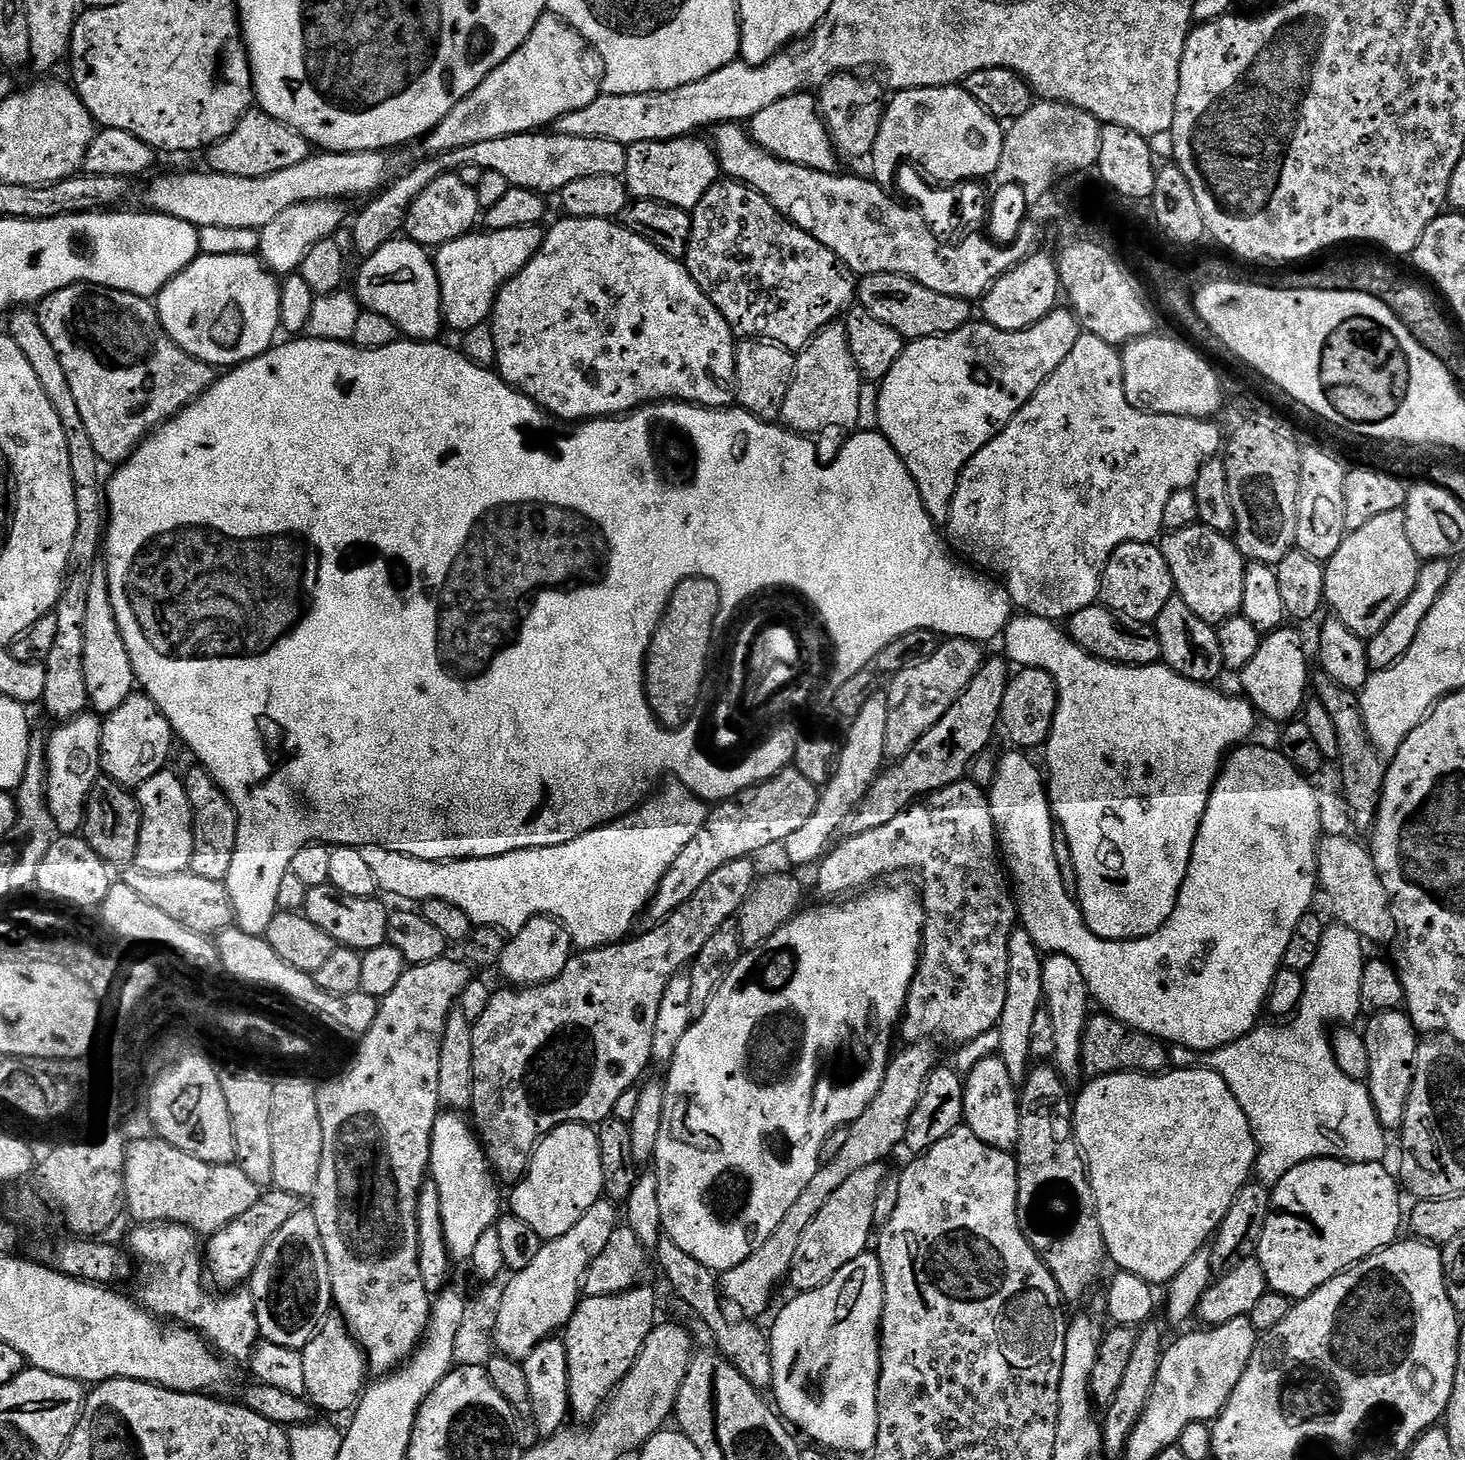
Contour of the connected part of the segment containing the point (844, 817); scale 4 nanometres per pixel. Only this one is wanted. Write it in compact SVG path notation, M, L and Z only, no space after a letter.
M873 694L870 702L866 702L866 706L862 706L862 710L858 710L856 717L847 725L848 737L845 738L844 744L842 740L842 747L838 752L838 763L828 783L823 785L814 814L806 821L806 826L802 826L802 830L794 830L794 834L790 834L790 838L784 840L782 851L788 855L790 863L815 865L837 839L836 831L843 824L845 827L849 823L852 813L885 767L887 717L887 695Z

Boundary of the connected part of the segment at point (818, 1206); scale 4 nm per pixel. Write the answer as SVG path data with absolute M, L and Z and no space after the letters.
M928 1042L911 1044L905 1047L901 1056L896 1054L889 1059L882 1086L878 1086L878 1094L874 1094L874 1102L870 1102L870 1106L862 1110L853 1124L847 1125L846 1142L838 1153L838 1158L823 1165L816 1171L814 1178L810 1178L806 1190L798 1194L798 1202L794 1202L794 1206L786 1210L786 1218L778 1222L778 1230L774 1230L774 1234L770 1234L770 1238L766 1238L766 1242L762 1242L762 1246L758 1246L758 1250L754 1250L754 1254L746 1258L746 1262L738 1262L738 1266L726 1270L719 1277L723 1299L728 1302L733 1300L745 1317L760 1318L756 1316L762 1315L771 1306L776 1287L791 1277L794 1253L802 1242L802 1234L806 1234L810 1222L818 1218L818 1210L822 1210L822 1206L830 1202L830 1194L834 1194L834 1190L838 1190L838 1186L842 1186L842 1182L846 1182L846 1178L851 1178L857 1170L887 1161L887 1156L904 1144L910 1114L914 1114L918 1098L922 1098L926 1078L938 1064L932 1047Z

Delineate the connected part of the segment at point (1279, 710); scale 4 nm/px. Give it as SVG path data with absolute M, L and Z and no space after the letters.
M1280 628L1277 632L1272 632L1261 639L1258 646L1258 654L1238 673L1238 680L1244 687L1243 695L1249 704L1256 709L1261 717L1268 720L1280 720L1279 722L1292 722L1301 715L1306 703L1306 697L1310 692L1310 676L1308 680L1308 656L1304 653L1304 644L1300 641L1300 636L1292 628Z

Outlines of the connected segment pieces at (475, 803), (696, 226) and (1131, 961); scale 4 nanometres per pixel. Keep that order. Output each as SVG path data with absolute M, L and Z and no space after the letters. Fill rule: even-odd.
M288 338L285 344L277 343L262 355L227 369L213 382L210 390L203 392L193 404L185 406L179 414L147 436L133 450L131 456L113 471L116 473L113 474L112 481L109 484L107 481L106 484L106 535L102 560L108 565L110 602L114 602L114 618L118 618L118 630L122 630L122 642L126 642L130 666L134 666L137 685L144 695L156 703L158 710L162 710L166 722L170 722L175 739L179 743L181 740L196 755L195 763L204 768L210 774L210 778L214 778L214 782L218 782L218 786L234 806L238 818L238 842L234 846L234 862L230 862L230 874L226 883L236 915L235 927L246 934L264 935L270 926L270 918L274 918L278 910L278 890L282 887L282 878L286 878L290 871L294 854L298 854L298 850L302 850L302 846L307 844L322 843L358 849L375 846L423 860L481 860L510 854L514 850L562 846L566 842L574 842L574 838L590 830L601 828L604 824L611 824L613 820L628 815L649 795L648 783L666 775L667 772L673 772L676 775L673 777L679 783L705 802L729 800L740 791L761 784L763 780L774 778L789 767L794 760L798 739L796 731L800 728L802 718L805 715L814 715L816 708L822 707L823 704L831 705L838 686L842 686L846 678L865 671L875 661L876 655L886 646L890 646L890 642L894 642L894 638L902 638L902 634L910 634L910 630L930 628L944 638L985 642L984 640L992 640L995 636L997 639L1014 615L1014 605L1008 597L1008 589L997 583L991 575L981 574L975 567L961 562L950 551L941 529L940 532L936 529L939 528L937 521L933 520L922 502L910 470L906 470L894 446L890 446L890 442L879 430L857 431L852 434L856 436L850 437L841 446L840 453L829 464L820 465L820 460L816 457L816 448L809 437L779 423L762 421L739 406L702 408L698 404L660 402L645 404L643 408L619 418L565 422L557 420L519 390L509 386L500 377L499 372L478 366L474 361L467 360L463 352L455 347L447 348L440 343L401 338L382 350L366 350L356 347L351 342L343 344L311 338ZM691 576L712 579L719 585L720 604L713 626L713 636L717 643L723 642L726 646L733 646L728 666L728 676L732 684L711 684L711 679L705 679L696 707L690 712L687 722L675 730L669 730L661 727L644 693L645 656L652 635L671 602L675 588ZM731 690L744 697L736 708L736 718L723 718L718 709Z
M721 178L716 181L714 186L710 186L710 190L706 190L706 194L702 194L702 202L698 202L698 206L691 209L691 213L690 242L688 243L688 252L682 258L683 263L688 265L688 273L692 275L694 282L698 282L698 286L704 291L706 298L710 298L710 302L722 314L722 318L726 318L726 322L732 327L733 337L745 340L772 340L796 354L800 349L806 347L826 325L837 323L848 309L857 303L858 277L856 273L850 271L840 261L838 254L834 254L834 250L826 250L826 246L822 246L822 242L814 239L809 232L804 232L798 226L790 223L765 196L758 194L758 190L754 190L749 184Z
M1241 746L1231 753L1225 759L1220 775L1216 778L1216 785L1212 787L1212 793L1208 799L1208 805L1206 806L1206 814L1202 818L1200 823L1200 829L1198 830L1198 838L1194 842L1194 850L1192 851L1192 857L1190 858L1190 866L1186 870L1186 878L1182 882L1182 890L1178 894L1178 902L1174 906L1174 914L1170 914L1168 921L1162 925L1154 934L1149 936L1143 936L1137 940L1103 940L1098 938L1098 934L1094 934L1086 926L1084 921L1084 915L1080 909L1079 903L1074 899L1073 893L1066 890L1064 885L1064 879L1062 878L1062 870L1058 870L1058 858L1054 858L1054 838L1058 834L1057 825L1054 823L1054 817L1052 815L1052 806L1048 803L1048 789L1046 787L1046 776L1043 771L1040 772L1036 769L1036 764L1031 760L1031 755L1025 754L1020 750L1008 750L1008 753L1004 757L999 757L998 763L996 765L996 775L992 778L992 783L987 789L988 801L990 802L990 814L994 818L994 826L996 827L996 838L998 841L998 847L1002 853L1003 863L1006 865L1007 875L1010 877L1011 887L1014 889L1014 895L1016 897L1016 910L1018 913L1018 920L1022 927L1030 934L1030 938L1034 938L1034 942L1040 947L1041 953L1051 954L1057 956L1058 954L1066 954L1066 958L1074 958L1074 962L1078 962L1078 970L1082 970L1082 978L1086 978L1086 986L1088 987L1088 995L1093 1001L1096 1000L1101 1004L1103 1011L1109 1016L1113 1016L1118 1022L1122 1022L1126 1026L1130 1026L1134 1030L1139 1032L1145 1032L1148 1036L1153 1036L1155 1040L1159 1040L1168 1046L1179 1046L1181 1048L1190 1048L1193 1052L1212 1052L1216 1048L1221 1048L1227 1044L1232 1044L1238 1038L1242 1038L1247 1032L1251 1032L1253 1028L1257 1027L1258 1021L1256 1020L1260 1016L1260 1011L1263 1013L1265 1011L1268 1002L1268 991L1272 989L1272 983L1276 977L1276 973L1280 971L1283 962L1284 955L1286 954L1286 946L1290 943L1290 938L1294 934L1294 926L1298 926L1299 920L1305 916L1305 914L1310 911L1313 907L1312 899L1318 896L1318 881L1316 878L1316 850L1322 839L1322 831L1320 832L1320 800L1316 797L1316 792L1312 789L1312 784L1307 775L1303 772L1299 772L1293 764L1286 762L1286 758L1279 750L1275 747L1272 748L1248 748L1252 746Z

